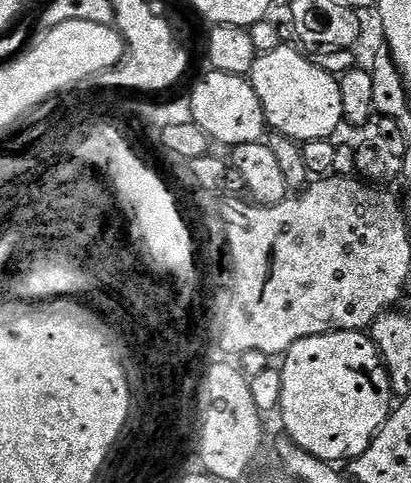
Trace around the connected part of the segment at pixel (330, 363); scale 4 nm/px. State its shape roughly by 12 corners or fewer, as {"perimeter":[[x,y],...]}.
{"perimeter":[[365,331],[284,352],[293,446],[359,458],[395,403]]}

